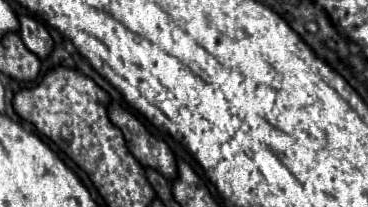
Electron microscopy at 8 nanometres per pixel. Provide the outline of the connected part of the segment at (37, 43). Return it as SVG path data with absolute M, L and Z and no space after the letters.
M21 16L19 22L21 22L19 34L21 34L25 46L33 54L37 54L39 58L45 58L51 52L51 48L53 48L53 40L51 40L45 24L41 24L39 20L29 18L29 16Z

